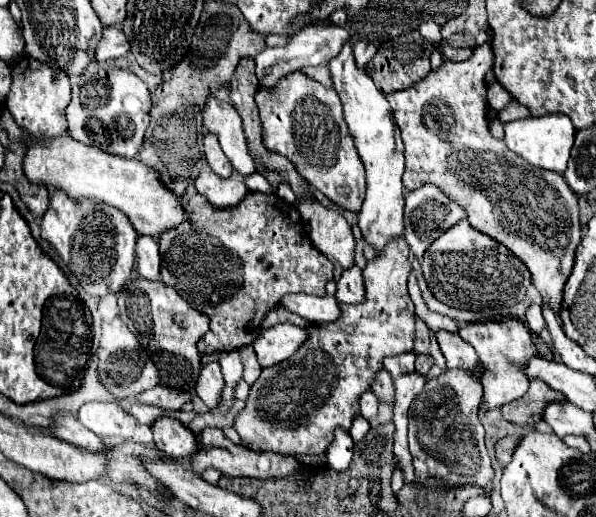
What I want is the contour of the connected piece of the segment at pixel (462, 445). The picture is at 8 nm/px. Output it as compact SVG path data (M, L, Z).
M485 365L477 367L477 375L471 371L453 371L447 369L439 377L431 379L425 383L423 391L415 397L415 401L409 407L409 451L413 455L413 467L415 467L415 477L417 481L425 481L427 477L439 477L447 481L449 485L459 485L459 483L469 483L469 485L491 485L493 481L493 467L491 467L491 457L485 447L485 429L479 421L479 403L483 397L483 379Z

